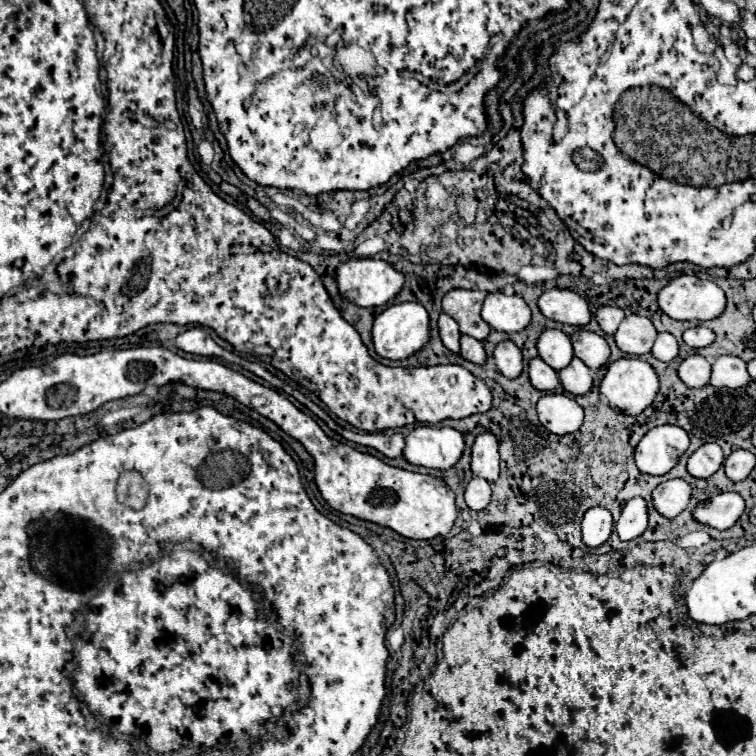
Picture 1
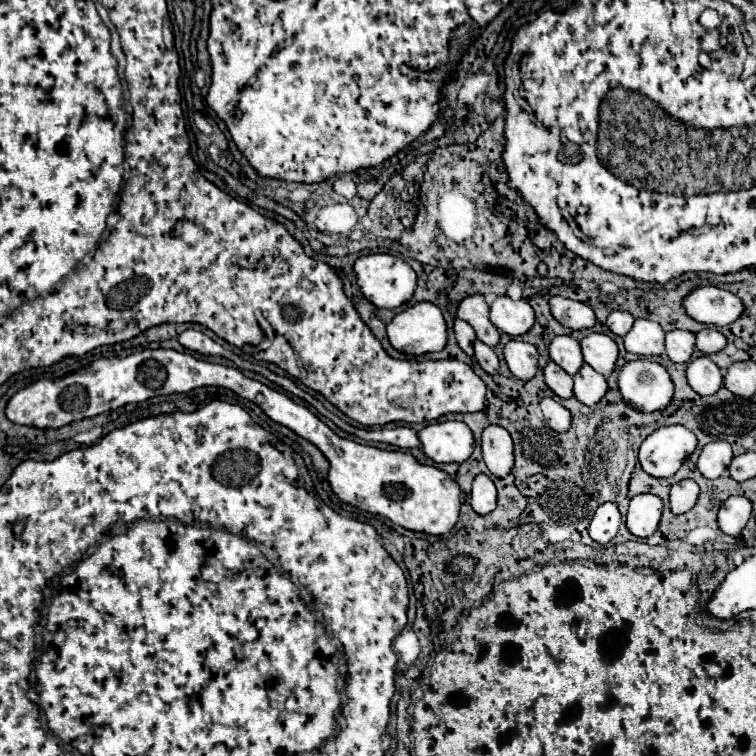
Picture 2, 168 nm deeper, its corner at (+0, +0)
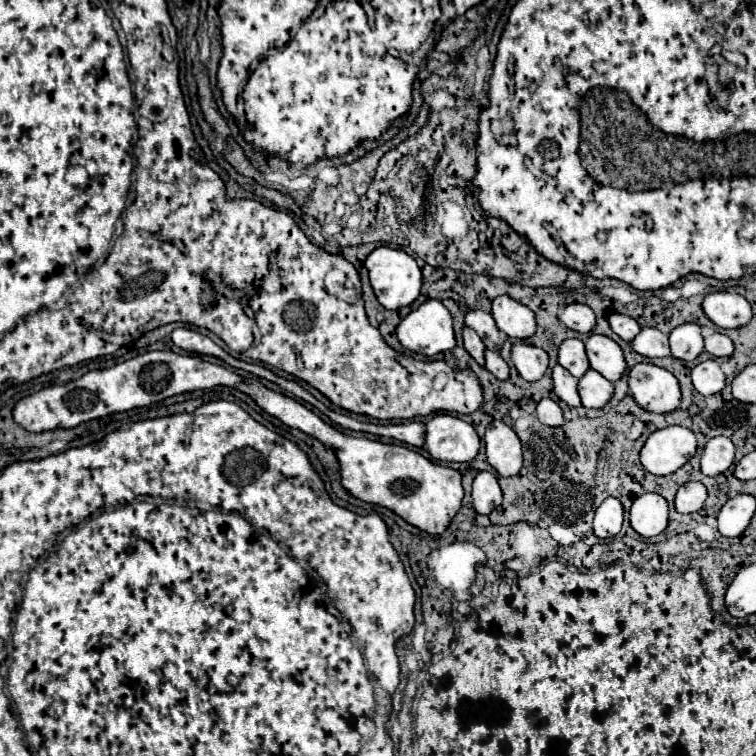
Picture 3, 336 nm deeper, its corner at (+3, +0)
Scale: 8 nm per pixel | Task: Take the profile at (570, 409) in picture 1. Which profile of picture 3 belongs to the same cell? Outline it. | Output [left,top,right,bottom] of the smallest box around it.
[537,398,563,426]

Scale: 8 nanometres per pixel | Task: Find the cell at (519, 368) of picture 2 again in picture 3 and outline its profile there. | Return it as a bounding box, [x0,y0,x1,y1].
[511,342,547,382]

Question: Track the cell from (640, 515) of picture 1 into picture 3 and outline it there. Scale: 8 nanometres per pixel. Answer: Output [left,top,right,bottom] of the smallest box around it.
[629,494,667,538]

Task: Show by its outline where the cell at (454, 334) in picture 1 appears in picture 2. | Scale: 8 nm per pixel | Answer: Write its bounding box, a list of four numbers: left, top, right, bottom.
[454,318,476,356]

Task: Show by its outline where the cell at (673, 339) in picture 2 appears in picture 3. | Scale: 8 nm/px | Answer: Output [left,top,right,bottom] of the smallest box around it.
[669,324,703,360]

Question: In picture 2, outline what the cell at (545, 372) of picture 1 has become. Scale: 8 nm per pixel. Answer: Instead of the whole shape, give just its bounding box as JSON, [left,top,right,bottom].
[544,362,574,398]

